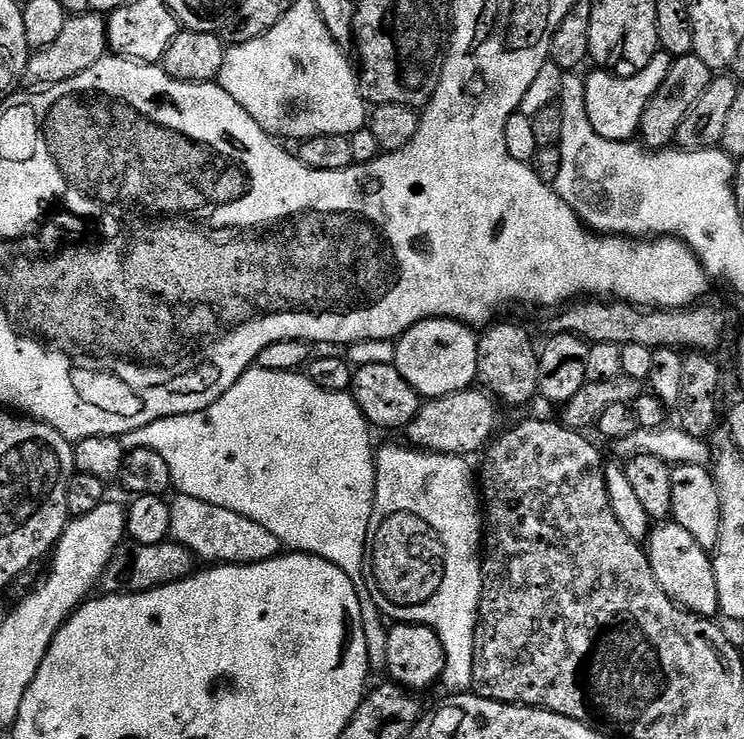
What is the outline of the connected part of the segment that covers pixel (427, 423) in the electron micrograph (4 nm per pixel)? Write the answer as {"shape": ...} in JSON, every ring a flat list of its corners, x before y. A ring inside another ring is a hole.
{"shape":[[470,387,462,392,451,392,445,396,425,399,418,414,408,423,407,443,417,450,441,452,447,456,468,458,471,457,471,452,479,453,497,435,498,404,487,391,476,391,475,387]]}

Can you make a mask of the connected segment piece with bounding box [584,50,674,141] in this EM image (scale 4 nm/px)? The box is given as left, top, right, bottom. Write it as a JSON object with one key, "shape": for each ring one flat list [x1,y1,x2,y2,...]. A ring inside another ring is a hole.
{"shape":[[658,50,651,62,632,76,617,76,607,70,592,70,592,73,587,73,584,82,586,114,590,118,590,126,594,126,598,135,607,140,631,141,639,133,640,123,646,114,646,108,650,106,654,94,658,94,658,90,662,90,662,82,666,82,666,76,670,74,673,59,674,57,668,52]]}

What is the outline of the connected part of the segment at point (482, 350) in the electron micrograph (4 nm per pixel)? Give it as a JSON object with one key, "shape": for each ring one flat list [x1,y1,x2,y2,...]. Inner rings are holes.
{"shape":[[516,324,489,325,477,339,477,381,504,404,528,404,537,395,539,351,531,336],[504,403,504,404,503,404]]}

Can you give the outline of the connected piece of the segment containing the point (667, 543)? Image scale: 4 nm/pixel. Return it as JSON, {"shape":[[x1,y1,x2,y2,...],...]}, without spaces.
{"shape":[[660,522,649,531,646,541,648,561,654,570,654,578,666,595,686,612,695,616,712,618,720,612,718,582,714,582,712,556,682,525,675,522]]}

